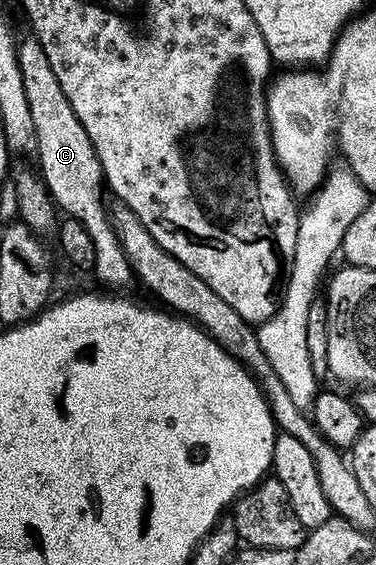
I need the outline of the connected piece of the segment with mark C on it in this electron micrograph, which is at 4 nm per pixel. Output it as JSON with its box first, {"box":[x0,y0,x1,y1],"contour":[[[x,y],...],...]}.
{"box":[16,38,134,290],"contour":[[[28,38],[28,40],[21,39],[19,41],[16,53],[18,54],[18,66],[22,70],[22,86],[26,86],[26,102],[30,102],[30,114],[34,117],[34,130],[36,131],[36,150],[35,155],[37,157],[40,156],[40,169],[38,169],[38,175],[41,180],[44,181],[46,187],[48,187],[48,194],[52,197],[52,203],[56,205],[57,209],[64,216],[73,216],[75,220],[78,222],[82,222],[82,226],[86,226],[86,230],[90,233],[90,238],[94,242],[94,258],[96,259],[96,266],[94,269],[94,276],[97,276],[98,279],[101,280],[102,283],[105,284],[105,289],[108,290],[124,290],[124,287],[127,286],[128,283],[134,280],[134,273],[132,271],[132,264],[126,258],[126,254],[122,250],[122,246],[120,245],[120,239],[118,238],[118,234],[116,233],[115,228],[112,227],[112,221],[110,219],[109,213],[104,212],[104,192],[106,196],[106,188],[102,183],[104,180],[104,171],[100,168],[100,159],[96,156],[96,151],[94,150],[94,146],[92,145],[92,140],[86,134],[86,130],[82,126],[82,122],[78,122],[78,118],[74,114],[74,110],[70,106],[70,102],[66,98],[66,94],[62,94],[62,86],[58,82],[58,74],[54,74],[54,66],[50,66],[50,58],[46,58],[46,50],[44,47],[40,45],[40,43],[34,38]]]}

